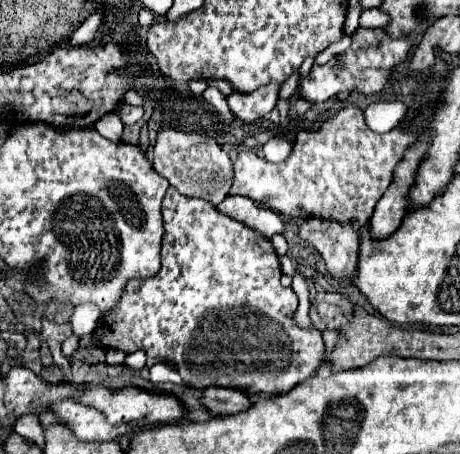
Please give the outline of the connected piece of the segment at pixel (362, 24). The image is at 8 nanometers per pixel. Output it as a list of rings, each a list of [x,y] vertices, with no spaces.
[[[363,8],[359,16],[359,28],[379,28],[385,26],[385,18],[377,8]]]

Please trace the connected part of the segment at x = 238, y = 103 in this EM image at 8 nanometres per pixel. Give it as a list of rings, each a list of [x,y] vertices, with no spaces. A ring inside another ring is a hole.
[[[267,84],[263,88],[257,88],[255,92],[233,92],[227,96],[227,104],[231,112],[241,118],[243,122],[255,122],[257,118],[265,116],[271,112],[279,100],[277,96],[279,86],[277,84]]]

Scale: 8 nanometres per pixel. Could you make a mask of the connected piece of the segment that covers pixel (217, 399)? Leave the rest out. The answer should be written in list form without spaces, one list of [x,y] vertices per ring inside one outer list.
[[[207,388],[203,394],[203,404],[221,416],[227,414],[237,414],[237,412],[245,412],[247,408],[251,408],[251,400],[249,394],[245,390],[237,390],[237,388]]]

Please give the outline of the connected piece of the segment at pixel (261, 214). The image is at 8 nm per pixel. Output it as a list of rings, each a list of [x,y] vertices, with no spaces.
[[[227,196],[219,206],[219,212],[225,216],[231,216],[233,220],[241,220],[241,224],[247,224],[249,228],[255,228],[263,236],[273,236],[283,232],[283,222],[277,216],[277,212],[259,206],[251,198],[245,196]]]

